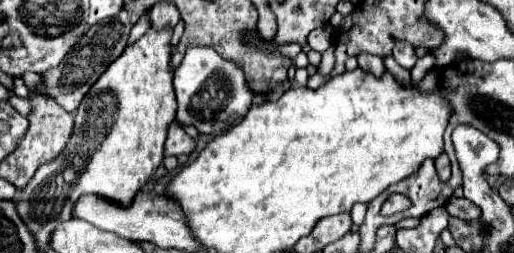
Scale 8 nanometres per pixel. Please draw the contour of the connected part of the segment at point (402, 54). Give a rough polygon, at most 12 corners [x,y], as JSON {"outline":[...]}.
{"outline":[[397,41],[393,47],[395,61],[413,69],[417,55],[407,41]]}

